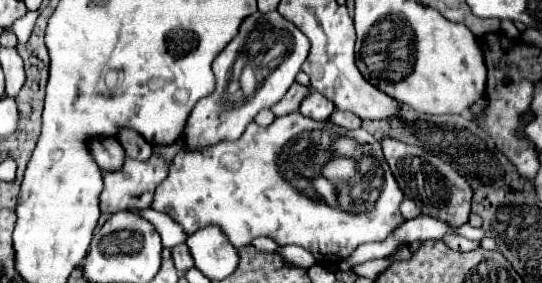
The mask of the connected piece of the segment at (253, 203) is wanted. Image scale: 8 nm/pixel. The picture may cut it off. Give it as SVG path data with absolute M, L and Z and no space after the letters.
M292 112L286 116L274 118L270 126L258 126L250 124L244 134L236 140L222 140L220 144L214 144L210 148L202 148L198 152L190 152L182 148L176 158L170 164L170 174L168 178L156 188L152 208L168 214L174 222L178 222L184 232L190 236L200 228L206 228L210 224L220 226L220 230L228 236L234 248L248 246L254 238L266 236L272 238L278 244L296 244L314 254L318 262L338 262L340 258L350 256L360 244L364 242L382 242L386 240L398 226L402 226L406 220L400 212L400 204L404 200L404 192L400 190L398 182L394 180L392 172L383 156L379 156L380 168L383 174L384 184L380 192L378 202L374 205L374 210L362 212L360 214L350 213L342 210L339 206L330 206L324 202L316 202L296 190L278 170L278 156L286 144L290 144L294 138L300 136L300 132L310 130L310 120L304 118L300 112Z

